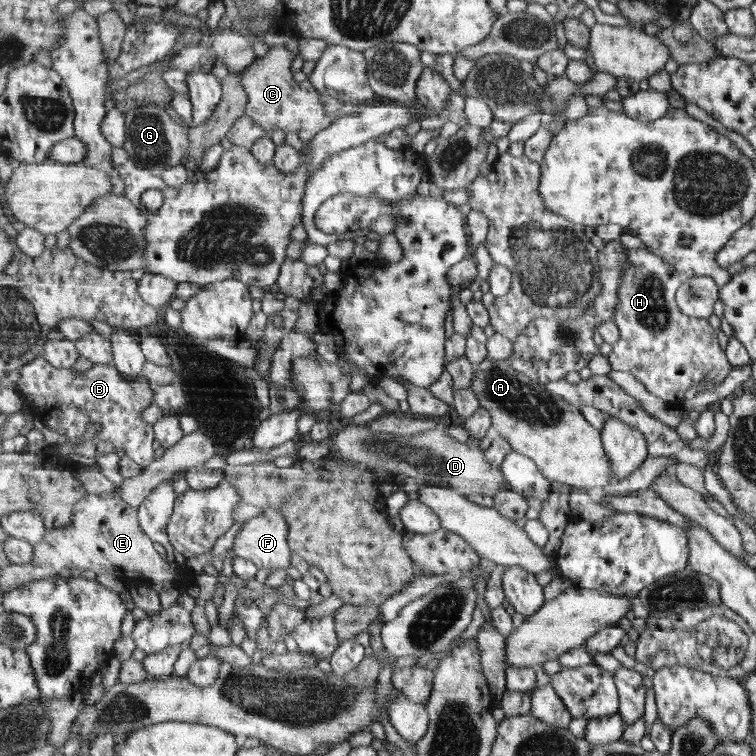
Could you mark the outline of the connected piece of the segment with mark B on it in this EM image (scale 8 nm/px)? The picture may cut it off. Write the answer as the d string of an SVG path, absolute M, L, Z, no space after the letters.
M43 355L35 358L33 362L25 364L20 371L20 378L14 383L14 387L23 395L25 402L30 404L33 416L41 419L49 428L59 434L63 434L71 444L81 444L81 437L85 434L89 424L99 424L100 428L95 434L97 442L111 442L117 452L129 455L137 464L146 469L149 464L155 462L156 429L153 424L145 422L141 413L153 404L155 399L155 386L151 382L139 376L137 380L128 382L127 376L121 374L121 370L112 364L94 364L92 368L83 372L76 372L73 368L55 368Z

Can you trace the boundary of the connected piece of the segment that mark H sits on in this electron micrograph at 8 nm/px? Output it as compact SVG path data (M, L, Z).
M644 249L627 250L627 267L623 269L623 278L619 286L619 303L614 321L620 328L620 340L612 346L609 363L612 372L624 371L633 374L645 384L647 390L669 404L683 404L689 388L709 381L721 383L733 368L726 350L721 350L717 331L709 324L709 319L697 319L681 312L675 300L675 292L681 286L684 275L661 256Z

